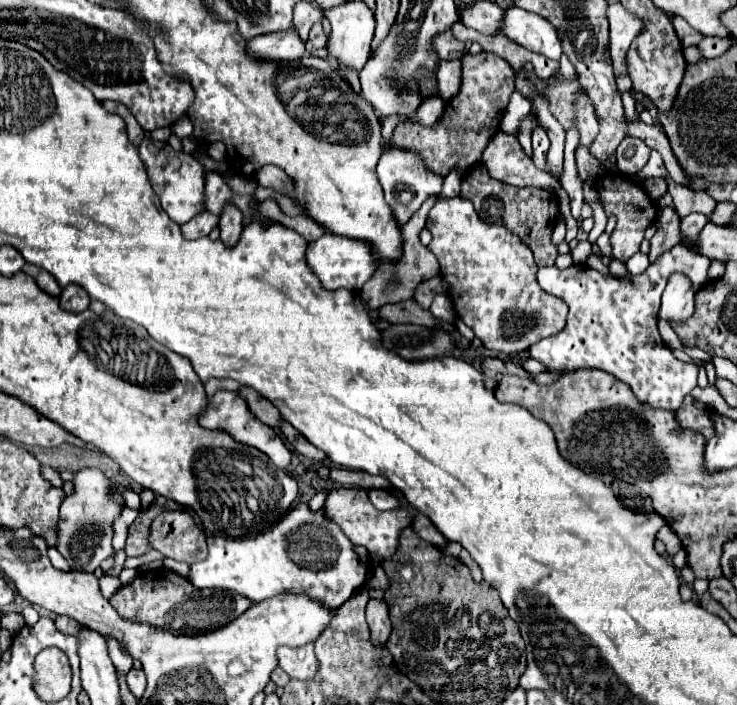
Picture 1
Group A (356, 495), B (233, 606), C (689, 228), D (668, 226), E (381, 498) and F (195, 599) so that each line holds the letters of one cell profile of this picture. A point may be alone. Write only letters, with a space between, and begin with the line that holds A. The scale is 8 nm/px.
A
B F
C
D
E

